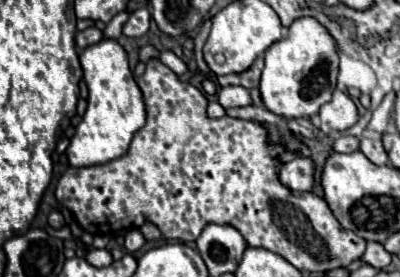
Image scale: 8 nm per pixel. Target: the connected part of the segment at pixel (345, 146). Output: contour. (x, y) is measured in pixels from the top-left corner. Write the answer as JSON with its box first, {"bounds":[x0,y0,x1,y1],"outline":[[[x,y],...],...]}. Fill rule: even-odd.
{"bounds":[334,134,360,152],"outline":[[[342,134],[334,142],[336,152],[354,152],[354,150],[358,150],[358,146],[360,146],[360,140],[356,136],[350,136],[350,134]]]}

